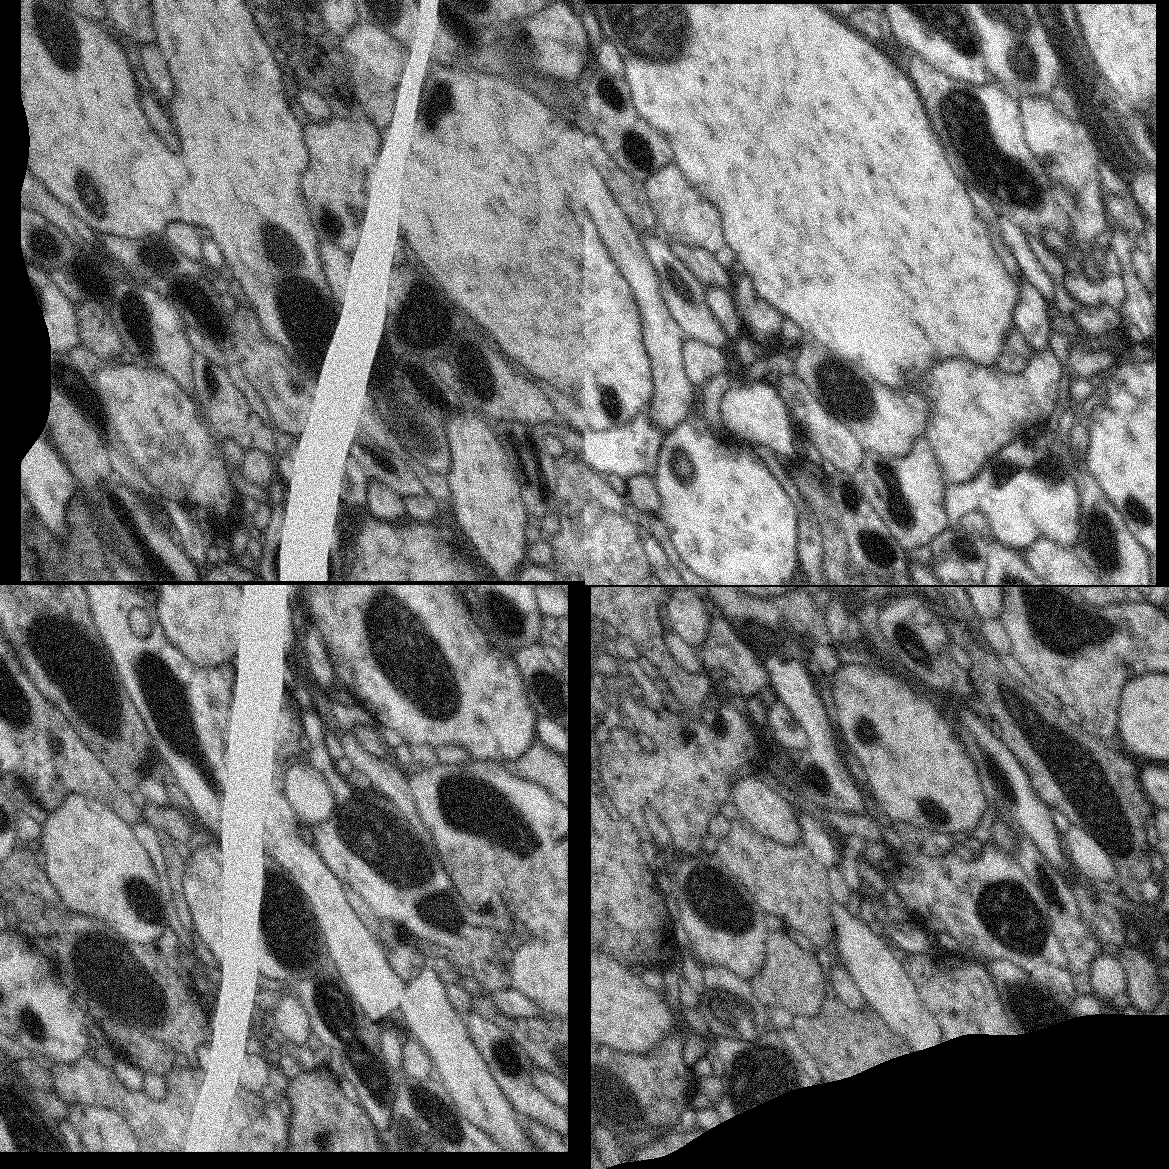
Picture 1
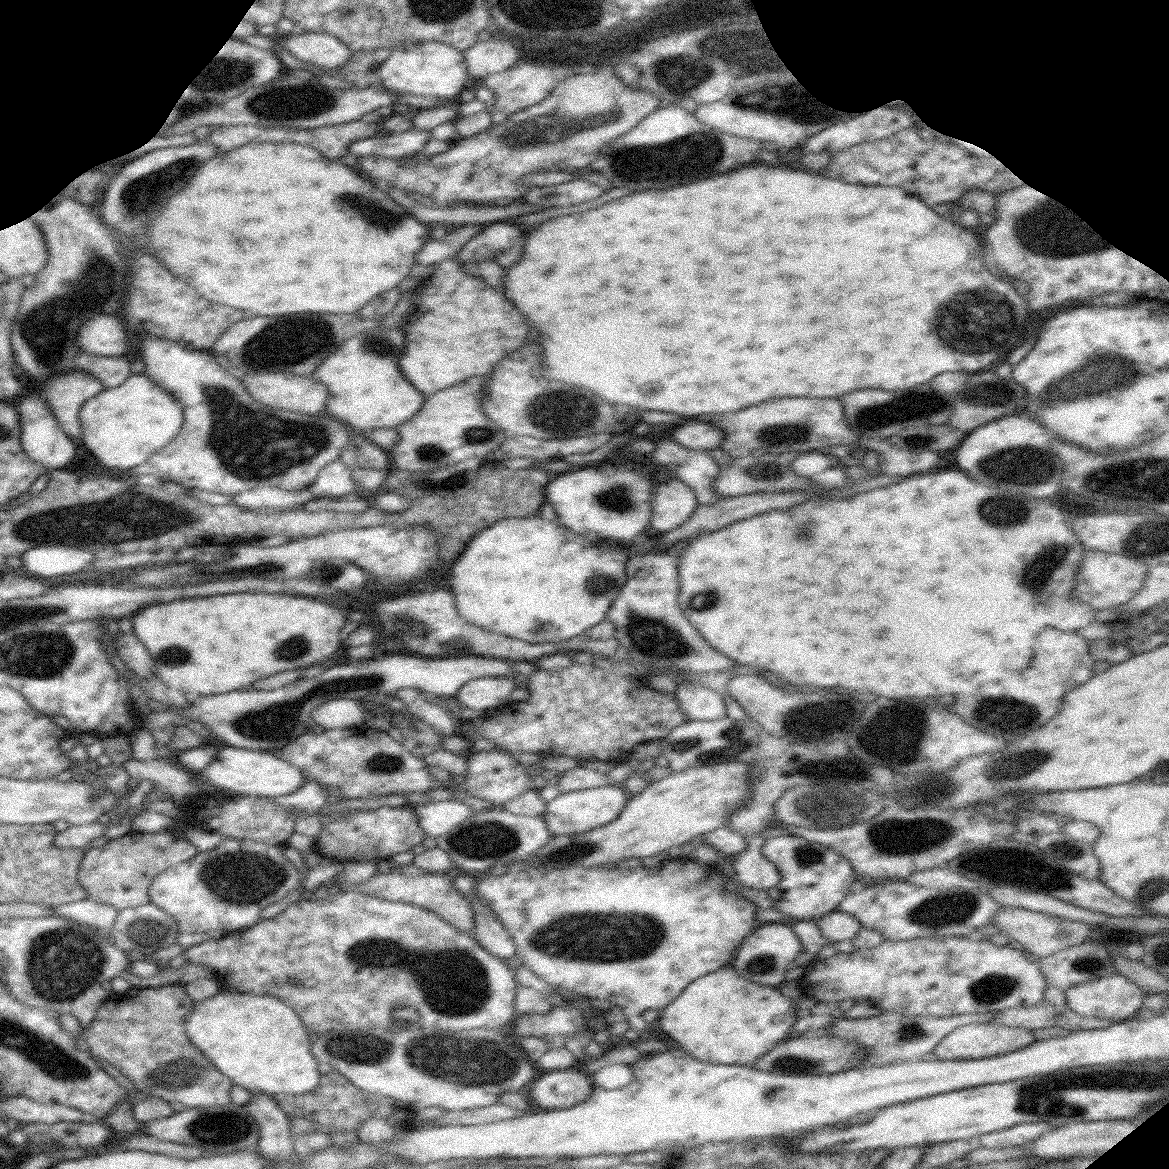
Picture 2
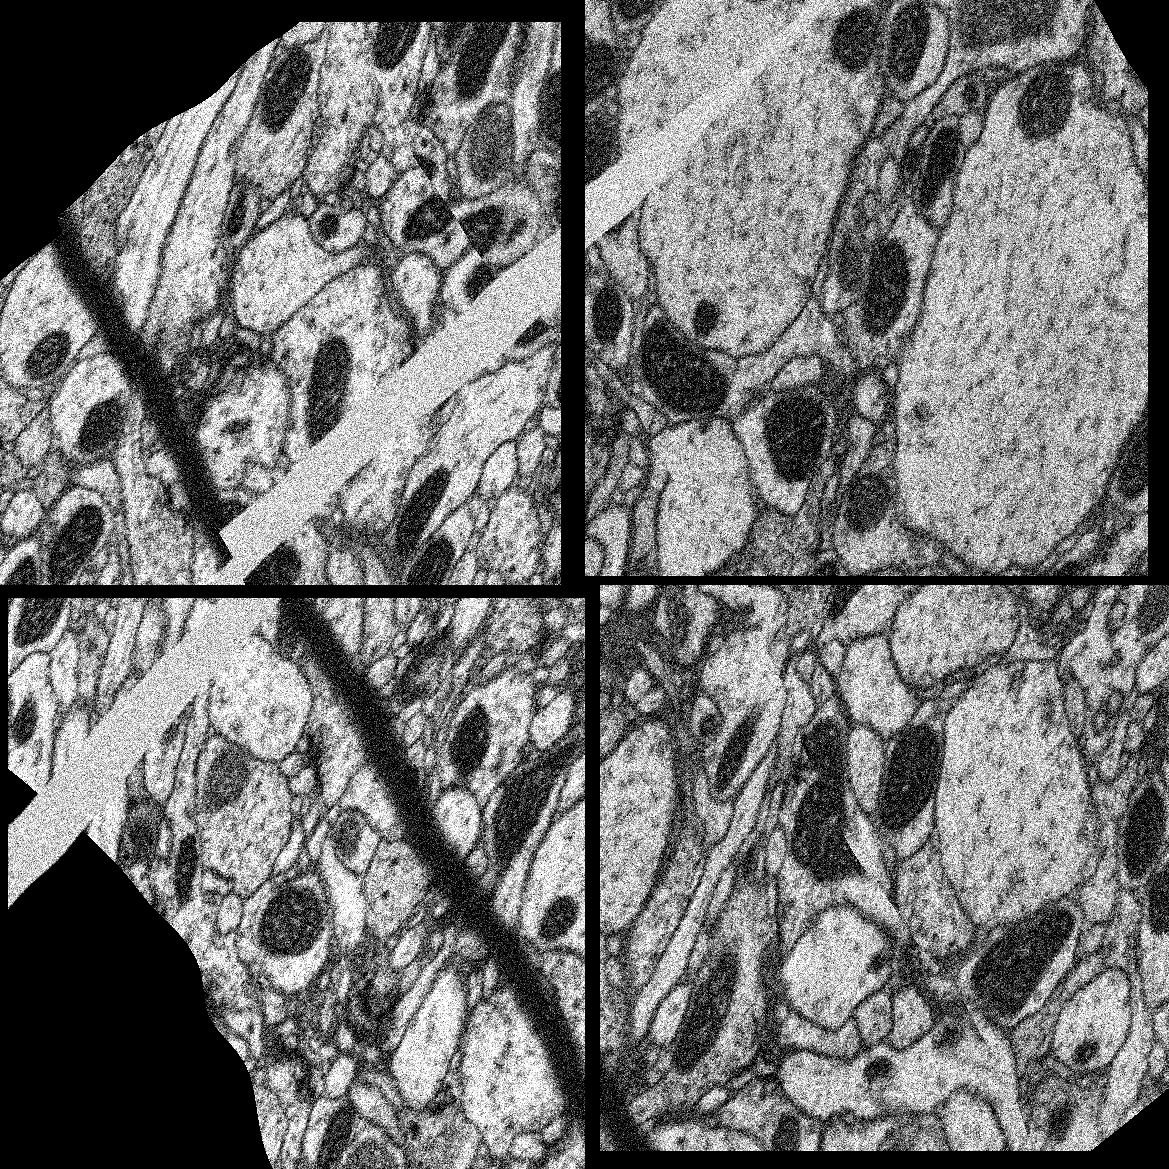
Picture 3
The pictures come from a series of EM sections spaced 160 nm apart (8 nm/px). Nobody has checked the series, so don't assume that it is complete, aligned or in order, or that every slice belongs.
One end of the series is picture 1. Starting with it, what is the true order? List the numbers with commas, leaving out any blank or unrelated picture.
1, 2, 3

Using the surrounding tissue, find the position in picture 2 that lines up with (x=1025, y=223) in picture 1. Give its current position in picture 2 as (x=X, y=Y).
(x=563, y=165)

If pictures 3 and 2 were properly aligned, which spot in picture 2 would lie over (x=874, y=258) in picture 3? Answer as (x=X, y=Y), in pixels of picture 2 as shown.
(x=814, y=459)

